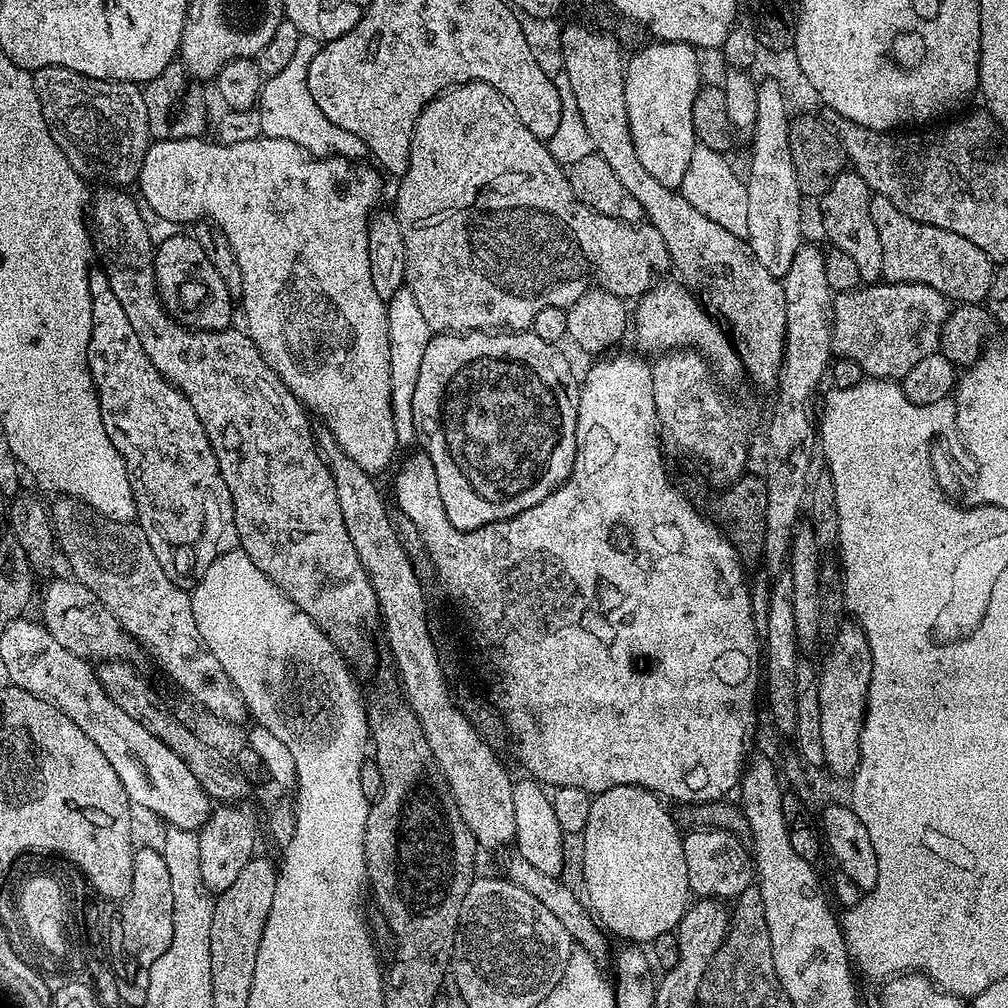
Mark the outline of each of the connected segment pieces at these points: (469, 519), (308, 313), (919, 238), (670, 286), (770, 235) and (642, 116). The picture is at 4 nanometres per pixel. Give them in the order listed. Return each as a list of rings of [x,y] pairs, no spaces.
[[[508,330],[503,334],[489,334],[487,331],[467,334],[436,334],[426,346],[422,367],[418,370],[418,386],[414,386],[414,426],[419,447],[434,462],[434,474],[438,474],[438,494],[442,494],[442,506],[450,526],[463,532],[473,532],[487,524],[508,520],[517,516],[520,510],[530,510],[541,504],[555,488],[564,483],[572,473],[576,457],[576,423],[580,390],[578,376],[572,373],[568,360],[550,340],[538,338],[530,330]]]
[[[261,134],[250,142],[221,144],[200,136],[191,136],[185,140],[152,140],[149,143],[144,162],[140,165],[138,177],[139,195],[144,195],[143,203],[156,216],[168,219],[179,226],[193,222],[208,222],[222,230],[234,250],[234,258],[242,274],[240,296],[244,300],[244,324],[248,336],[258,346],[262,358],[278,374],[278,378],[304,405],[309,413],[320,415],[327,431],[334,434],[340,449],[346,453],[359,468],[369,474],[384,472],[393,467],[392,459],[398,453],[396,430],[394,428],[394,410],[390,402],[390,334],[388,333],[388,305],[374,290],[374,281],[370,278],[370,250],[368,249],[368,221],[377,211],[380,200],[381,173],[375,167],[367,168],[367,163],[347,160],[345,156],[314,156],[292,140],[270,138]]]
[[[873,195],[870,202],[870,218],[874,218],[874,230],[878,230],[878,242],[882,242],[883,279],[887,283],[930,286],[957,305],[987,301],[992,288],[994,261],[978,250],[974,242],[962,238],[962,234],[918,222],[902,214],[890,198],[878,195]]]
[[[664,278],[653,284],[643,296],[639,297],[637,304],[640,305],[634,308],[634,332],[636,328],[636,340],[645,348],[643,351],[663,354],[673,350],[695,349],[717,369],[720,367],[726,375],[741,375],[740,353],[736,351],[721,321],[711,311],[704,312],[705,305],[703,303],[700,305],[696,301],[697,293],[687,284],[679,279],[676,279],[677,281],[668,279]]]
[[[760,80],[756,85],[758,96],[758,118],[752,127],[752,161],[748,164],[746,183],[746,230],[747,242],[752,247],[754,258],[778,278],[790,270],[794,254],[802,246],[804,224],[800,221],[800,200],[802,193],[798,178],[794,174],[794,158],[790,158],[790,115],[788,104],[780,93],[780,84],[776,80]]]
[[[651,42],[645,48],[637,50],[626,60],[624,89],[626,90],[626,114],[630,122],[630,138],[634,142],[634,150],[638,150],[638,158],[642,166],[646,166],[646,174],[651,174],[662,182],[662,186],[679,189],[682,178],[686,178],[686,166],[690,166],[690,154],[698,146],[692,121],[694,98],[702,86],[700,80],[700,60],[697,49],[691,44],[675,42]]]

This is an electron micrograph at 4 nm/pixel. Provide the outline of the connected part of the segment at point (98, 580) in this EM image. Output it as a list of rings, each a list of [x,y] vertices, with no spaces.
[[[57,495],[53,500],[56,501],[50,504],[50,515],[54,540],[59,551],[60,548],[64,551],[64,556],[72,567],[71,575],[87,586],[109,608],[129,637],[139,647],[141,644],[160,663],[161,670],[181,688],[180,692],[185,697],[198,701],[219,718],[243,725],[249,715],[242,694],[238,694],[234,682],[230,682],[226,670],[222,670],[222,662],[218,662],[218,658],[214,658],[214,654],[210,654],[210,650],[202,642],[198,626],[194,622],[191,595],[170,582],[170,578],[166,578],[166,570],[158,566],[154,550],[150,550],[150,542],[139,523],[106,518],[81,500],[75,500],[73,496]]]

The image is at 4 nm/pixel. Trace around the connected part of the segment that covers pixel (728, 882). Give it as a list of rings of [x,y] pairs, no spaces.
[[[697,828],[689,831],[684,836],[684,853],[688,890],[693,897],[728,902],[753,887],[754,861],[749,849],[729,832],[720,828]]]

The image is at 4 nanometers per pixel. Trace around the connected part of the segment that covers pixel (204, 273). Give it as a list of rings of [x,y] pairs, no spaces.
[[[179,234],[166,238],[155,245],[156,288],[160,292],[160,303],[172,315],[177,324],[202,332],[221,332],[232,320],[234,297],[226,290],[222,274],[214,270],[210,258],[202,246],[190,234]]]

